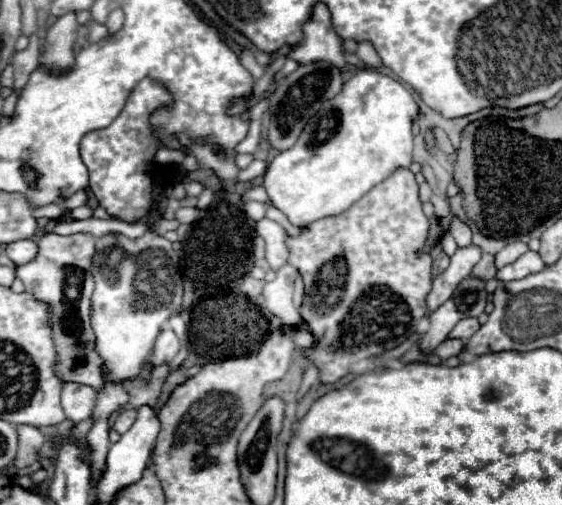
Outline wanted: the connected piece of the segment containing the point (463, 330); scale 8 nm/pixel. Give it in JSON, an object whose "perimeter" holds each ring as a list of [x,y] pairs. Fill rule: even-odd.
{"perimeter":[[[467,317],[467,319],[463,319],[463,321],[459,321],[459,323],[455,325],[455,329],[449,333],[449,337],[455,337],[455,339],[471,337],[473,333],[477,333],[479,327],[481,327],[481,325],[479,325],[479,321],[477,321],[475,317]]]}

